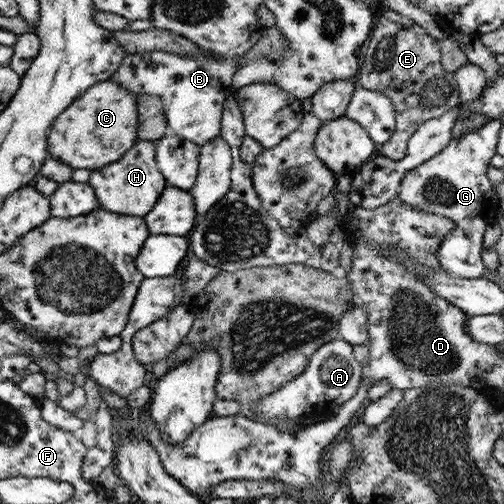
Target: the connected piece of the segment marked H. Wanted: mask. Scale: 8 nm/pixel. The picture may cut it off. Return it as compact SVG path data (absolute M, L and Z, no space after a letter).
M144 140L136 144L136 148L132 148L132 152L124 156L124 160L110 164L106 168L108 174L102 174L100 170L94 170L90 174L88 184L92 184L92 188L96 188L96 196L100 196L100 209L118 213L120 208L120 214L141 217L152 210L152 207L159 202L163 190L168 186L167 179L155 160L155 147L156 142Z

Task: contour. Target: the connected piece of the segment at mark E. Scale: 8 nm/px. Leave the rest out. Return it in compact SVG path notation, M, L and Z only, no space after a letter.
M392 10L378 17L363 55L364 64L360 76L354 79L355 84L386 94L396 110L394 134L381 144L378 154L401 160L407 152L409 138L423 122L438 118L458 105L456 79L443 65L438 42L424 28Z

